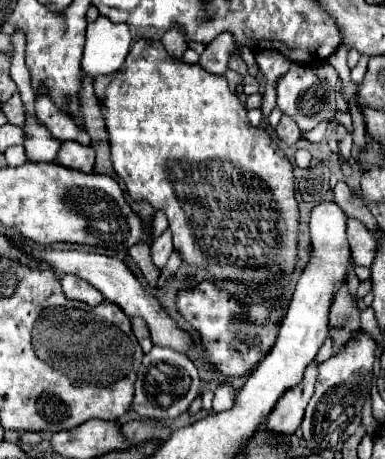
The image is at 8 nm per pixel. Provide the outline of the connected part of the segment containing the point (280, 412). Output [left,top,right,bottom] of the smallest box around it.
[268,360,318,434]

